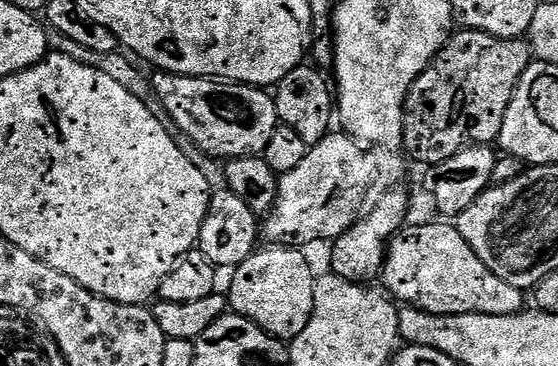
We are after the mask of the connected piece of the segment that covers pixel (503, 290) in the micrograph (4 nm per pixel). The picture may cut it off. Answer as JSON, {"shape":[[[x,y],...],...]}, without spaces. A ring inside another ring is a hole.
{"shape":[[[449,223],[441,224],[445,225],[402,228],[389,242],[383,270],[384,288],[402,306],[435,315],[515,315],[522,312],[526,308],[526,294],[511,287],[511,283],[503,283],[499,275],[491,272],[479,255],[471,251],[467,239],[459,235],[457,228]]]}

